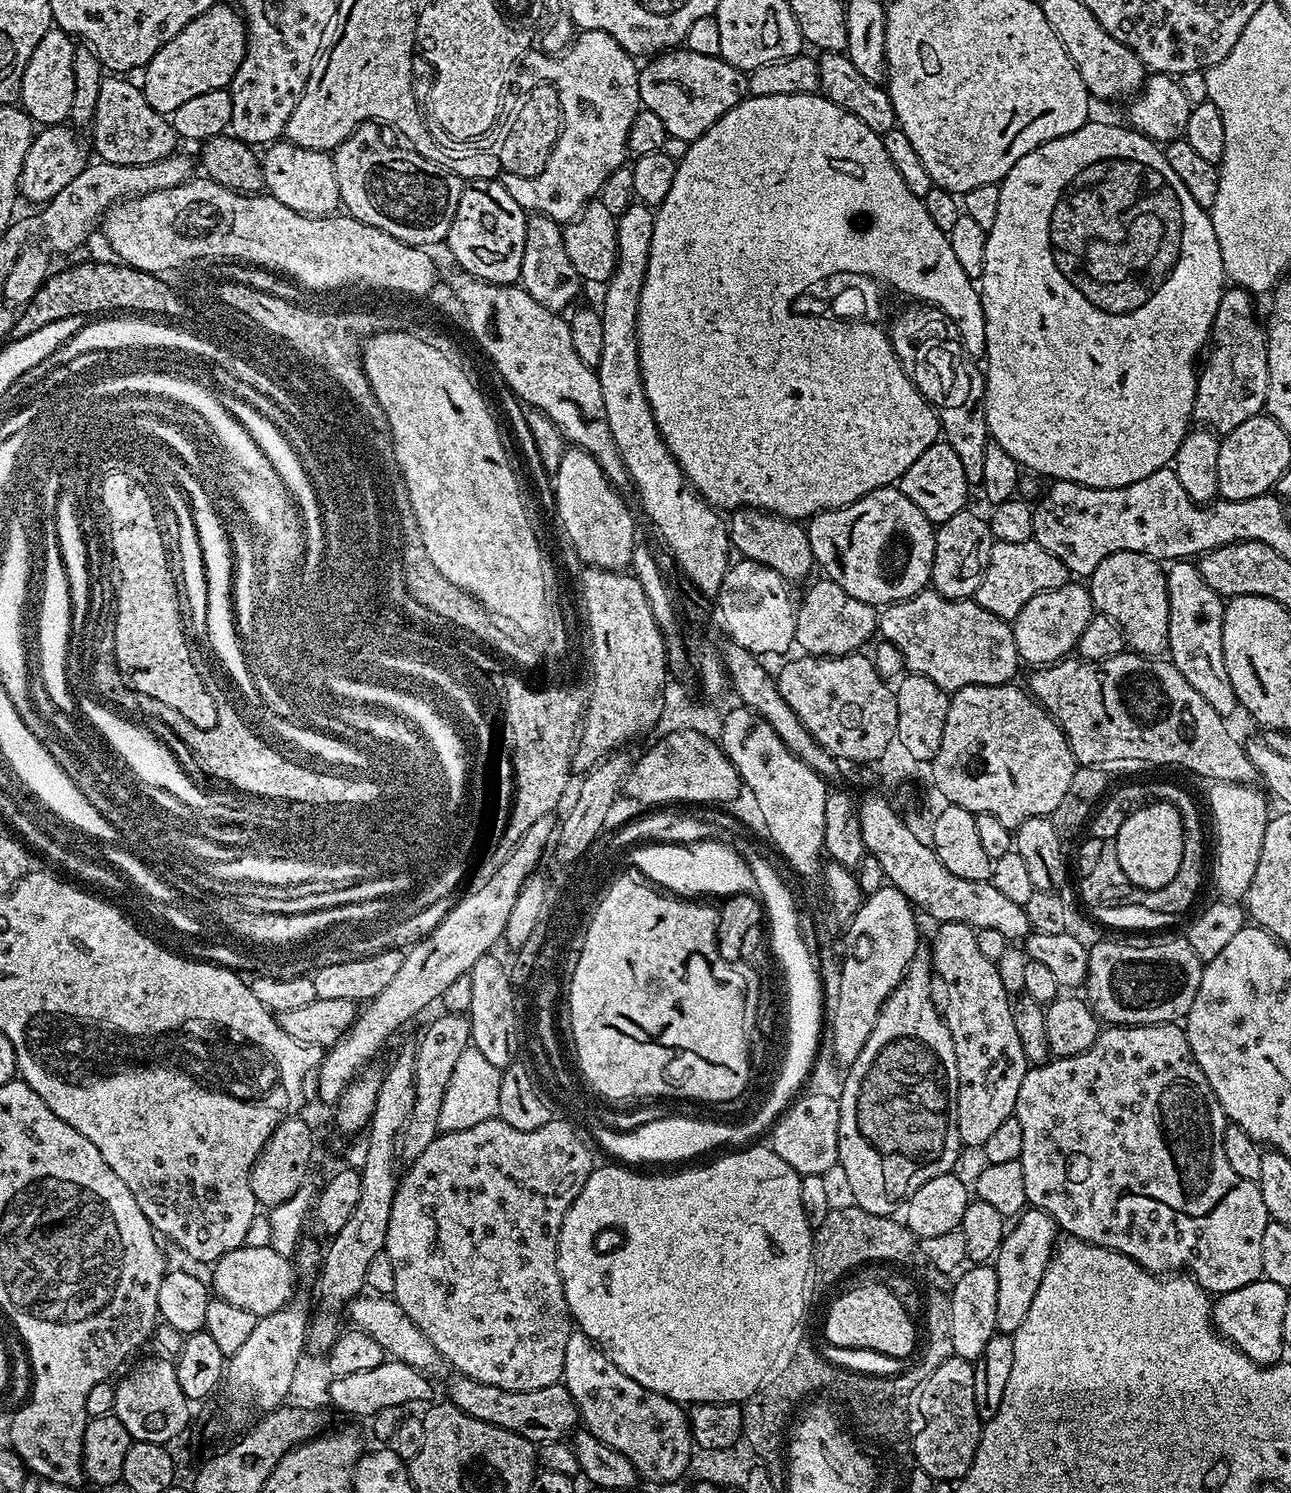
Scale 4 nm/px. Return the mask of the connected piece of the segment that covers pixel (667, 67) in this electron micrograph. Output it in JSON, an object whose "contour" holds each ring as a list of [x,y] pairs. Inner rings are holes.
{"contour":[[[675,48],[651,57],[645,64],[639,76],[641,105],[658,115],[670,136],[696,140],[743,99],[743,71],[720,57]]]}

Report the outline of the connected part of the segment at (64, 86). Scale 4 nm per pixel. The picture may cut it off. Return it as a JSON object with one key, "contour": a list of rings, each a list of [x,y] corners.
{"contour":[[[55,26],[42,34],[42,42],[34,46],[34,54],[30,54],[30,62],[26,62],[26,70],[22,74],[18,100],[28,117],[37,125],[63,124],[71,117],[74,106],[75,53],[73,37]]]}

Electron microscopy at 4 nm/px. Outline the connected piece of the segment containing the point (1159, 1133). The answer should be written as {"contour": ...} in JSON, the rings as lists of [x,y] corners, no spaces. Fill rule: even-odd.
{"contour":[[[1179,1023],[1118,1024],[1115,1026],[1101,1027],[1098,1038],[1094,1042],[1094,1046],[1090,1046],[1090,1050],[1082,1050],[1082,1054],[1074,1054],[1073,1056],[1052,1058],[1043,1064],[1029,1067],[1028,1073],[1022,1078],[1022,1086],[1018,1089],[1018,1102],[1016,1103],[1014,1114],[1018,1118],[1018,1122],[1022,1122],[1022,1154],[1020,1155],[1019,1162],[1024,1171],[1028,1204],[1034,1208],[1041,1208],[1043,1212],[1050,1214],[1050,1218],[1054,1218],[1057,1229],[1059,1229],[1061,1233],[1068,1232],[1064,1234],[1067,1234],[1072,1240],[1076,1242],[1079,1240],[1085,1240],[1087,1244],[1098,1246],[1101,1250],[1121,1252],[1125,1258],[1136,1260],[1138,1266],[1142,1266],[1148,1272],[1155,1272],[1157,1274],[1176,1274],[1183,1270],[1187,1275],[1191,1276],[1192,1279],[1201,1284],[1205,1293],[1208,1294],[1219,1294],[1221,1292],[1229,1292],[1230,1290],[1238,1290],[1242,1286],[1250,1286],[1250,1282],[1254,1282],[1263,1277],[1262,1234],[1266,1234],[1266,1226],[1270,1222],[1268,1211],[1266,1210],[1266,1202],[1262,1202],[1259,1183],[1254,1180],[1247,1180],[1246,1178],[1238,1178],[1238,1174],[1234,1174],[1234,1170],[1230,1166],[1229,1160],[1226,1159],[1226,1153],[1222,1146],[1222,1134],[1224,1133],[1224,1126],[1226,1123],[1224,1111],[1218,1102],[1218,1098],[1214,1094],[1214,1090],[1210,1090],[1210,1082],[1206,1082],[1206,1074],[1202,1074],[1198,1062],[1194,1062],[1194,1054],[1190,1050],[1190,1042],[1186,1038],[1184,1029]]]}

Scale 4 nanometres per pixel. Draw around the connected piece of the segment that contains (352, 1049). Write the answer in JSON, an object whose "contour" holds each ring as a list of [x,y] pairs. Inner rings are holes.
{"contour":[[[553,817],[538,818],[538,822],[534,822],[534,826],[526,830],[526,834],[522,834],[506,862],[502,862],[498,870],[488,872],[484,884],[478,885],[473,892],[466,893],[445,916],[443,913],[442,919],[424,939],[404,952],[402,970],[394,974],[394,979],[385,986],[382,994],[367,1001],[359,1009],[351,1028],[325,1051],[315,1077],[316,1092],[322,1099],[329,1102],[339,1100],[340,1095],[365,1067],[363,1064],[387,1042],[388,1036],[394,1035],[423,1008],[430,1007],[435,1000],[437,1003],[443,997],[446,986],[468,975],[478,958],[489,955],[497,947],[495,944],[501,943],[510,922],[510,914],[514,910],[514,902],[519,898],[525,884],[533,879],[532,871],[539,866],[540,859],[544,856],[544,847],[547,844],[549,847],[553,836]]]}

